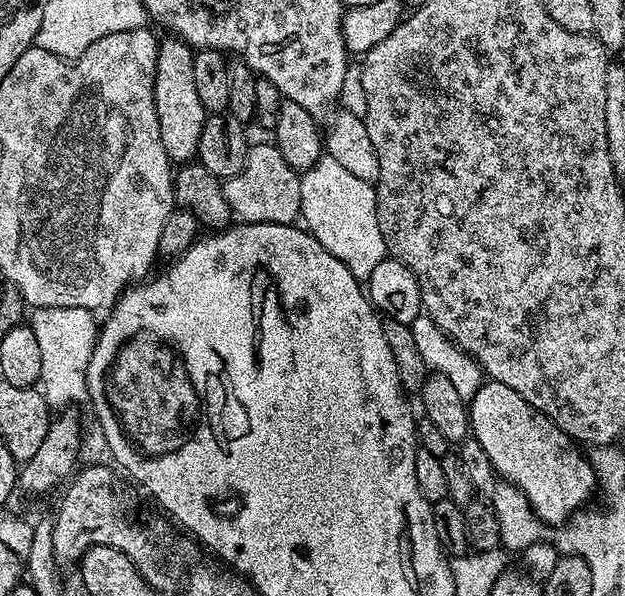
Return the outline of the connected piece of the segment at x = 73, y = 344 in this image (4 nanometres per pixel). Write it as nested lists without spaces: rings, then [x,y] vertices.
[[[34,308],[30,312],[30,327],[42,353],[42,374],[39,389],[43,392],[49,409],[64,410],[75,400],[85,399],[86,370],[90,354],[94,354],[98,320],[86,308]]]

